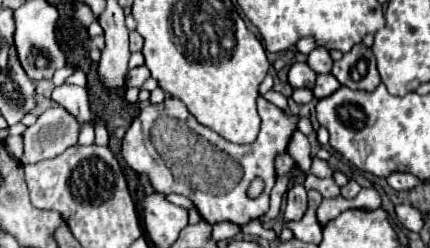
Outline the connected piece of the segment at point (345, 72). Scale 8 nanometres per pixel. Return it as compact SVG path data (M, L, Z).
M363 43L355 45L349 53L345 53L341 61L335 61L331 73L341 85L349 89L373 91L381 83L379 71L375 67L375 55Z

